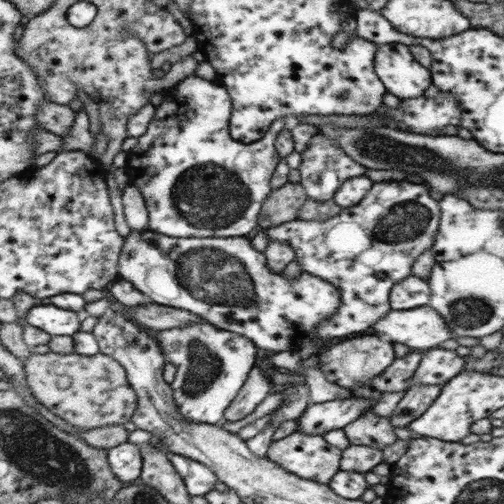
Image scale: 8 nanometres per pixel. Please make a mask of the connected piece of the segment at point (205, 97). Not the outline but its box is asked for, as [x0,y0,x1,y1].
[125,74,287,238]

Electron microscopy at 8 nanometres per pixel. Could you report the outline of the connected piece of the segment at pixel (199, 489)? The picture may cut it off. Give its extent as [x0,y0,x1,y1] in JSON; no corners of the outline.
[167,453,218,496]

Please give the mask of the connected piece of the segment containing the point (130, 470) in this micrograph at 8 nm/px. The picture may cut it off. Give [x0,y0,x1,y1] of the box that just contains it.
[107,440,142,485]

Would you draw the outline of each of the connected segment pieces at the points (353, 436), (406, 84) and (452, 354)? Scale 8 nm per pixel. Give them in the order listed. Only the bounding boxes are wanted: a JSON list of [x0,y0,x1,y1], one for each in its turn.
[[344,407,397,450],[374,43,433,99],[410,347,466,386]]

